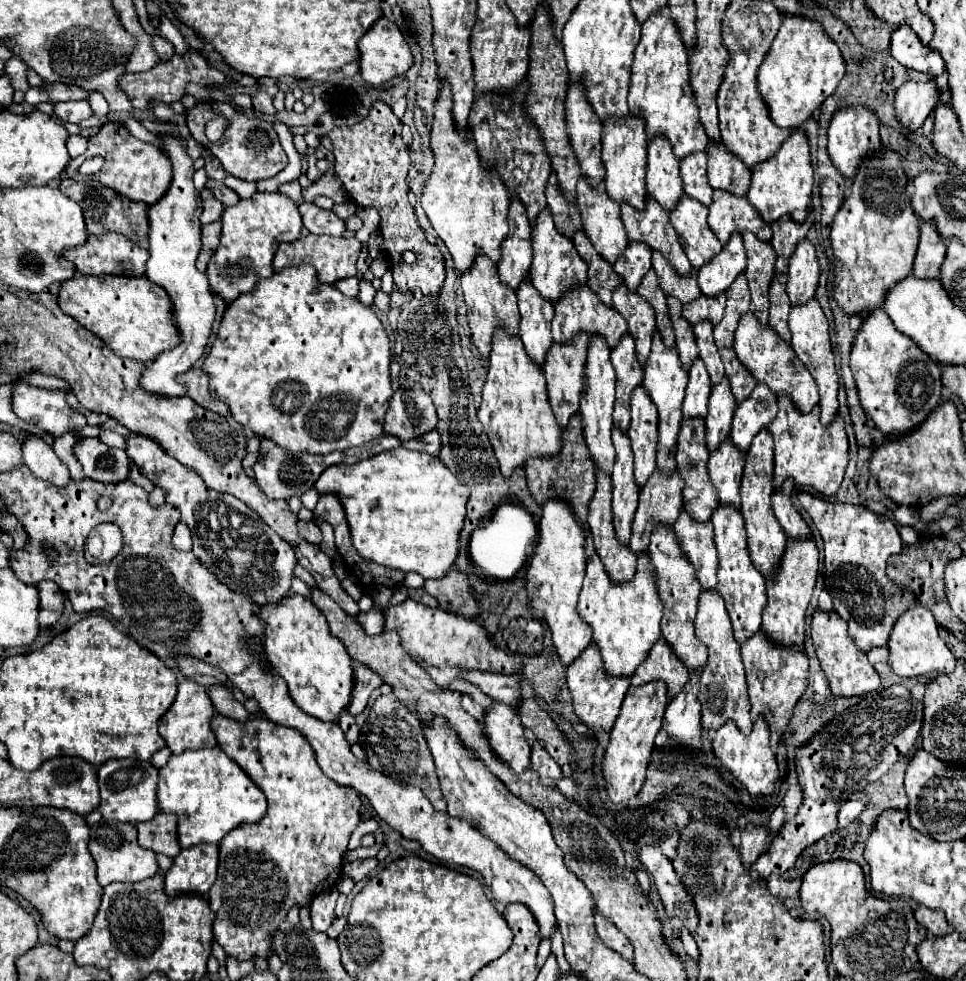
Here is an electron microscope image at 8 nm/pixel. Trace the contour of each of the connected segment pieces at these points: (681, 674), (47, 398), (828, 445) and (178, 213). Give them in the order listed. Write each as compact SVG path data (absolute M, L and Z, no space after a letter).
M659 639L653 649L649 651L649 657L645 659L643 665L637 667L635 675L631 677L631 685L639 687L651 681L663 681L667 685L667 695L673 699L689 681L689 673L685 665L673 657L673 651L669 645Z
M21 381L19 385L13 385L11 405L17 417L39 425L39 429L55 437L63 435L71 427L87 425L85 417L67 405L63 391L39 389Z
M781 395L777 401L779 401L779 413L767 425L775 441L773 487L779 489L779 485L785 479L793 479L795 485L807 485L827 497L835 495L843 481L845 467L849 463L849 445L841 415L837 415L829 427L823 427L819 421L819 405L811 413L803 415L801 411L797 411L797 407L791 403L789 397Z
M159 135L161 151L173 163L173 179L169 191L149 207L149 261L145 275L163 287L173 301L173 315L177 327L181 331L183 343L161 353L155 361L151 361L141 377L141 387L159 395L185 395L185 387L175 381L177 373L191 369L197 359L203 355L205 345L211 335L213 319L215 319L215 303L209 289L209 281L205 273L199 273L195 267L197 253L201 251L201 195L193 187L193 159L187 155L187 145L183 139L173 135Z

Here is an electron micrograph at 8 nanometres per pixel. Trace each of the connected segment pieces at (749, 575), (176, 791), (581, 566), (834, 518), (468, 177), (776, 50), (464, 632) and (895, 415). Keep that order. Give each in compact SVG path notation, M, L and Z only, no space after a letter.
M721 505L717 513L711 517L713 529L715 529L715 545L719 553L719 569L717 569L717 593L723 597L727 613L733 623L733 635L737 643L743 643L745 639L753 637L753 633L759 631L761 627L761 613L765 607L765 577L753 567L749 553L747 553L747 535L743 527L743 517L741 511L733 507Z
M219 747L171 755L167 765L159 769L157 805L159 811L175 813L179 817L177 841L183 849L199 843L217 845L231 829L241 823L255 823L267 811L263 791Z
M551 499L543 505L539 521L539 537L535 555L527 567L527 595L535 619L541 619L551 629L551 639L561 665L571 665L591 643L591 629L577 615L577 597L585 577L585 531L577 525L571 507L561 499Z
M799 493L801 507L811 515L825 543L825 589L833 597L835 611L849 625L849 637L861 651L885 647L889 633L899 615L903 615L911 603L913 593L897 589L885 575L887 559L893 553L901 553L903 543L895 523L881 521L883 517L867 509L865 505L849 505L819 499L811 493Z
M441 85L439 99L435 105L435 123L431 129L431 151L435 157L433 171L429 173L425 185L423 185L423 197L421 205L449 249L455 271L459 275L467 273L475 261L475 257L485 255L493 263L499 263L501 259L501 241L507 237L507 209L509 209L509 193L505 185L501 185L501 179L497 173L489 173L485 165L481 165L481 159L477 157L473 135L469 131L469 137L459 137L457 127L453 127L453 115L451 115L451 95L445 85Z
M789 15L789 17L783 17L781 29L771 43L769 53L765 55L765 61L759 67L757 89L769 109L771 121L779 125L781 129L797 129L801 123L805 123L815 113L815 109L821 107L821 103L829 95L833 95L843 75L845 75L845 61L841 57L841 51L833 41L829 41L829 37L825 37L823 27L815 21L803 21L801 17Z
M407 599L399 605L389 607L385 613L385 629L399 633L401 647L417 661L439 687L447 687L453 679L459 677L461 671L479 669L515 675L521 671L519 655L509 655L491 643L487 631L473 619L457 617L445 609L431 609L423 603Z
M883 309L865 315L851 349L851 371L859 403L885 439L905 437L939 405L941 365L933 363L909 337L899 333Z

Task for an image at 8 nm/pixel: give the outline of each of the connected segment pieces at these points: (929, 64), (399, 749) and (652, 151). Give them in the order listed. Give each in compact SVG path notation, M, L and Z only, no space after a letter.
M901 25L891 35L891 47L889 53L907 69L915 69L919 73L929 75L935 79L945 71L945 63L941 55L929 47L925 47L919 37L909 29L909 25Z
M393 693L381 695L373 703L365 725L361 727L359 745L363 747L363 751L367 755L367 763L373 769L385 773L387 777L391 777L399 783L417 785L419 789L423 789L425 797L431 801L431 805L437 811L443 811L443 813L447 811L445 799L439 789L439 779L437 779L433 755L431 755L427 741L425 741L425 735L423 735L423 727L421 727L419 719L403 703L399 703L393 697Z
M665 137L649 139L645 183L649 197L655 199L665 211L673 211L683 197L679 161L673 157L671 145Z

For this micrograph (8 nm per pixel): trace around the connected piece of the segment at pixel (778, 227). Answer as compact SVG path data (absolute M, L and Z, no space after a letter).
M785 217L783 221L775 221L771 225L771 229L773 229L771 247L775 249L775 255L777 255L777 261L775 261L775 277L781 275L781 273L787 273L789 257L793 255L797 243L805 239L809 227L811 227L811 219L805 225L799 225L799 223L793 225L793 221L789 217Z

